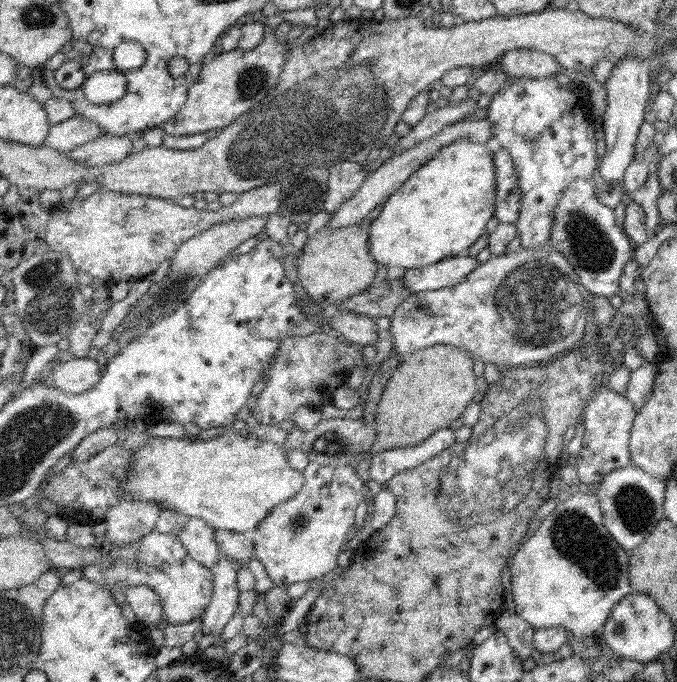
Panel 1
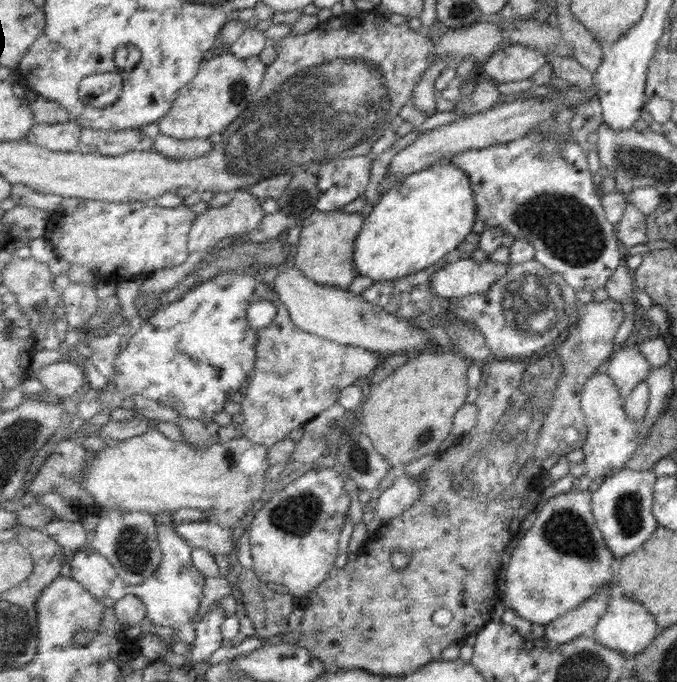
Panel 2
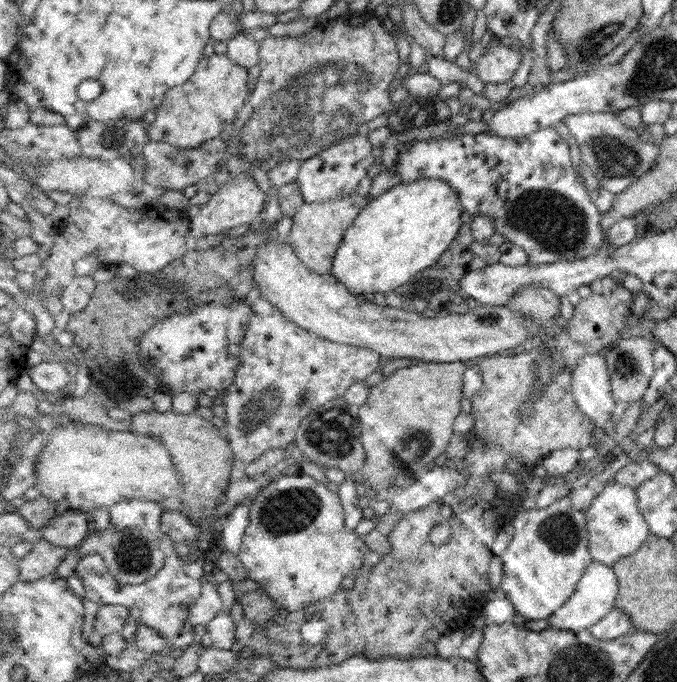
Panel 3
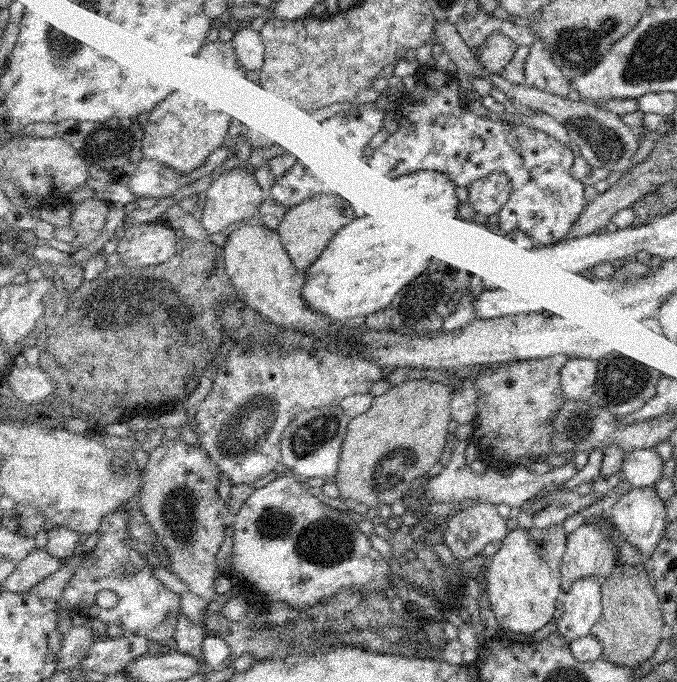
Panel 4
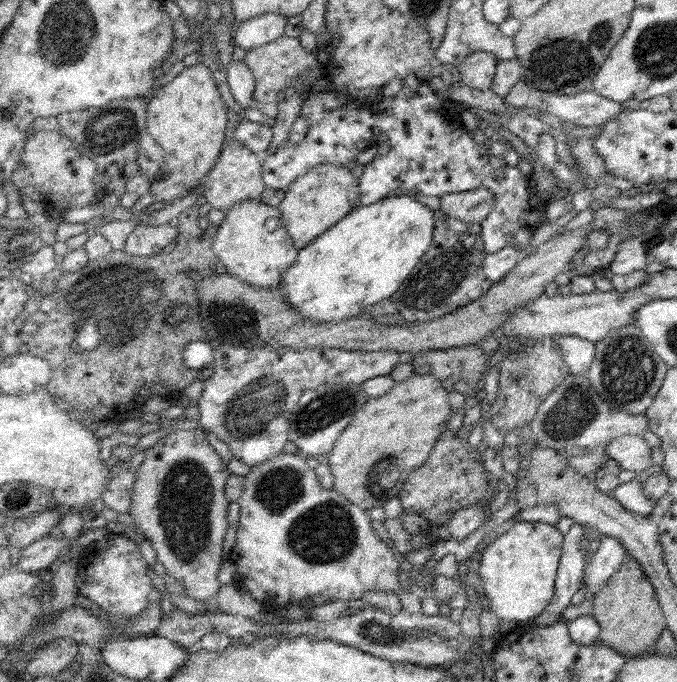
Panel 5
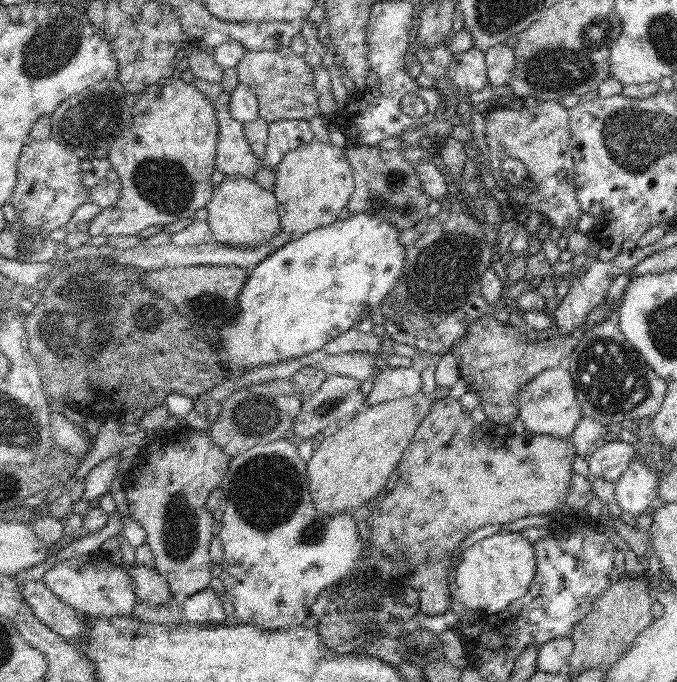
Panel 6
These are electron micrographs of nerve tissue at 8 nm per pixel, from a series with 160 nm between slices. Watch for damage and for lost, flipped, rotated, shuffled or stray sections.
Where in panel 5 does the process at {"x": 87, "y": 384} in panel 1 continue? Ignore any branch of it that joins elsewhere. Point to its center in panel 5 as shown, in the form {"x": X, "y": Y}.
{"x": 21, "y": 374}

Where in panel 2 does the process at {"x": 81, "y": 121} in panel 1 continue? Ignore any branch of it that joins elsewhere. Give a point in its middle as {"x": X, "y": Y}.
{"x": 67, "y": 137}

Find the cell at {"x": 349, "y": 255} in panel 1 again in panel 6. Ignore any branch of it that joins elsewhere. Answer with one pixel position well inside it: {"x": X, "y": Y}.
{"x": 315, "y": 183}

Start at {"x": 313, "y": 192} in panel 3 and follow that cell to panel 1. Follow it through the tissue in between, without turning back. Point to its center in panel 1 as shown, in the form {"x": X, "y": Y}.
{"x": 347, "y": 178}

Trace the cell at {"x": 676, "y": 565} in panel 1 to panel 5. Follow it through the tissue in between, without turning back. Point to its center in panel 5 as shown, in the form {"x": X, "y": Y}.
{"x": 631, "y": 617}

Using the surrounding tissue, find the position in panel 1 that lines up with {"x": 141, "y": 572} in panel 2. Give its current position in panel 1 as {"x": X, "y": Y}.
{"x": 141, "y": 572}

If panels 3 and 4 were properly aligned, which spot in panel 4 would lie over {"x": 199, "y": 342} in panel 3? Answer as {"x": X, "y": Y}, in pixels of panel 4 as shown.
{"x": 191, "y": 356}

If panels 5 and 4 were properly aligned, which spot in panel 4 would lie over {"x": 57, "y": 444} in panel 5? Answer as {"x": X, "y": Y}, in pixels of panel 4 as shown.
{"x": 49, "y": 458}

